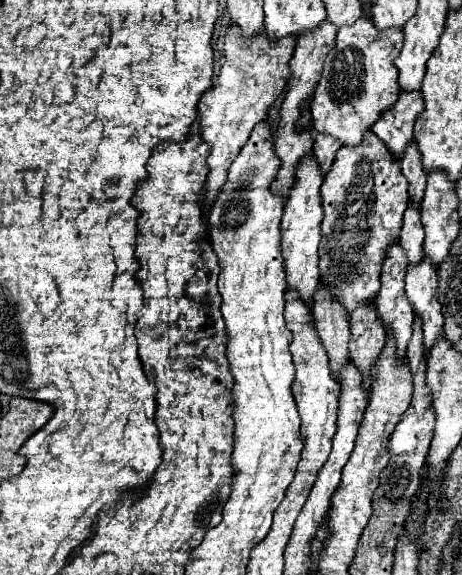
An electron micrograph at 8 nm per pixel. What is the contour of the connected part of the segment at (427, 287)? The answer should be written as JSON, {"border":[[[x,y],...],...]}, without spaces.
{"border":[[[423,257],[419,265],[409,265],[407,269],[407,297],[415,309],[415,313],[423,319],[423,333],[425,333],[425,349],[429,351],[437,337],[443,331],[443,315],[441,305],[437,301],[437,269],[431,269],[431,261]]]}

